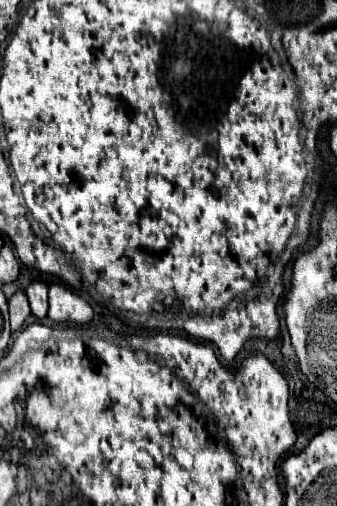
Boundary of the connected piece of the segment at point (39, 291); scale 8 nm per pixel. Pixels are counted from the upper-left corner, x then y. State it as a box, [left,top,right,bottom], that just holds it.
[25,281,47,319]

